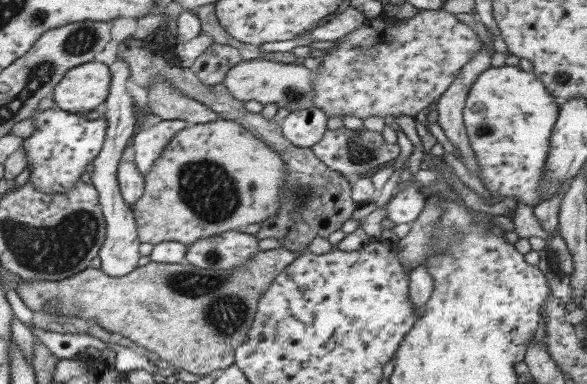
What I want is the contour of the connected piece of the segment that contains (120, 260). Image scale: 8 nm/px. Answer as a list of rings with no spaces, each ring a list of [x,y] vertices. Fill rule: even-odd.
[[[119,57],[110,65],[110,68],[112,69],[112,88],[104,112],[104,116],[108,120],[108,127],[104,147],[93,162],[94,169],[91,174],[91,182],[100,193],[100,202],[108,225],[106,242],[100,251],[100,268],[109,276],[120,277],[133,272],[139,266],[139,260],[141,260],[139,258],[141,257],[139,246],[142,242],[138,233],[134,211],[123,200],[118,179],[121,156],[123,156],[125,148],[131,144],[131,138],[134,138],[133,134],[135,134],[138,116],[136,115],[135,102],[127,92],[127,82],[129,82],[129,78],[132,78],[130,64]]]

